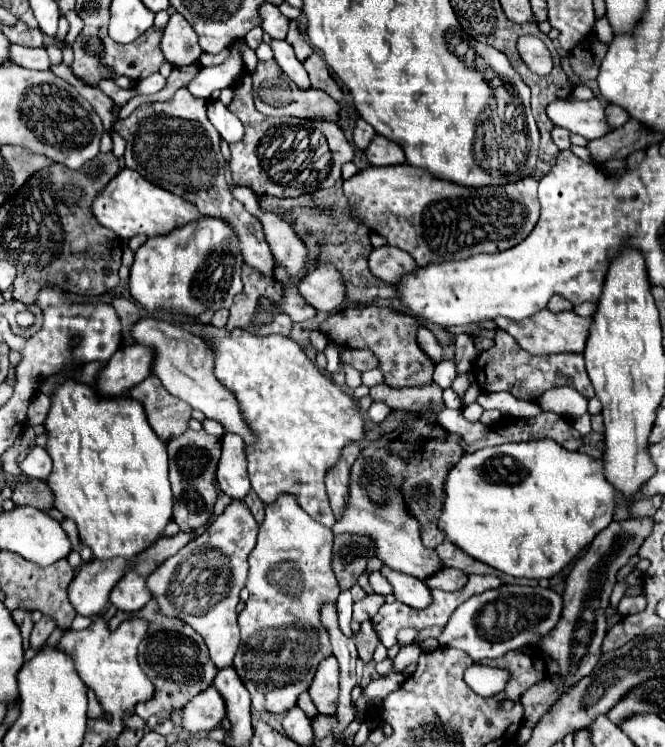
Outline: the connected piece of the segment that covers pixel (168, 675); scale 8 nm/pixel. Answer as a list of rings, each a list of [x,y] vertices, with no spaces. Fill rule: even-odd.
[[[154,598],[142,610],[138,610],[136,616],[146,618],[150,622],[148,636],[140,644],[140,666],[144,668],[146,676],[158,688],[158,692],[152,700],[140,702],[136,706],[136,714],[142,720],[148,720],[150,716],[160,714],[162,710],[168,710],[170,714],[174,714],[176,710],[182,710],[186,706],[186,702],[192,700],[196,694],[200,694],[208,686],[212,686],[212,680],[216,676],[214,662],[208,656],[208,648],[206,648],[202,636],[194,628],[190,628],[186,622],[164,616]]]

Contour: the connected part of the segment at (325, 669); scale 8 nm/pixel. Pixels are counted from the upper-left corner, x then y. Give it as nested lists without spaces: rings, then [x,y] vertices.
[[[328,656],[314,676],[314,682],[308,690],[318,714],[334,714],[338,698],[338,662],[334,656]]]

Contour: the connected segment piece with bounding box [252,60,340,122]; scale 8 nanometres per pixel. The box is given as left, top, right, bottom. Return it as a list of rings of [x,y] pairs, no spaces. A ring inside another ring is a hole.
[[[274,60],[268,62],[258,62],[256,72],[252,74],[252,90],[254,90],[254,102],[256,108],[266,114],[266,116],[296,116],[296,118],[308,118],[308,120],[330,120],[338,122],[340,116],[340,106],[334,98],[326,96],[322,90],[300,90],[282,74],[280,66]]]

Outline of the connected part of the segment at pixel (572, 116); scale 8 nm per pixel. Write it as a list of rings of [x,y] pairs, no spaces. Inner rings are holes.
[[[598,98],[556,100],[546,108],[546,112],[556,126],[562,126],[572,134],[580,134],[586,140],[596,140],[612,130],[612,126],[606,122],[604,106]]]

